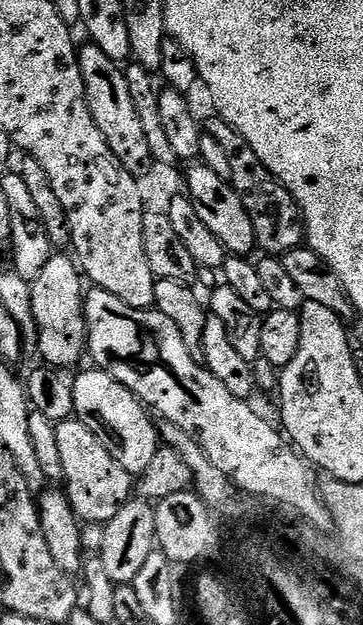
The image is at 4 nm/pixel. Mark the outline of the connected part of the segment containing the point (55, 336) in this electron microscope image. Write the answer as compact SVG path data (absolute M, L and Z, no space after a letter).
M53 255L49 263L45 263L41 275L31 282L31 298L35 325L39 329L37 348L40 355L47 360L44 362L48 366L70 370L71 365L85 357L87 349L87 320L83 310L85 281L78 264L70 256L63 256L67 255Z

